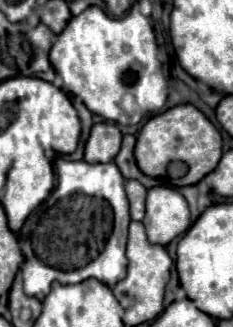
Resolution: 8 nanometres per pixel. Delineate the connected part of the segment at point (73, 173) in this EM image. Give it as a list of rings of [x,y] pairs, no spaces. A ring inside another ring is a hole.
[[[56,158],[56,178],[58,184],[26,220],[22,238],[26,246],[22,248],[24,264],[24,290],[38,300],[50,290],[54,280],[62,284],[82,282],[86,278],[98,278],[110,288],[114,282],[126,276],[126,238],[128,238],[128,198],[124,192],[124,178],[116,162],[90,164],[86,160],[64,160]],[[100,202],[100,204],[94,204]]]

